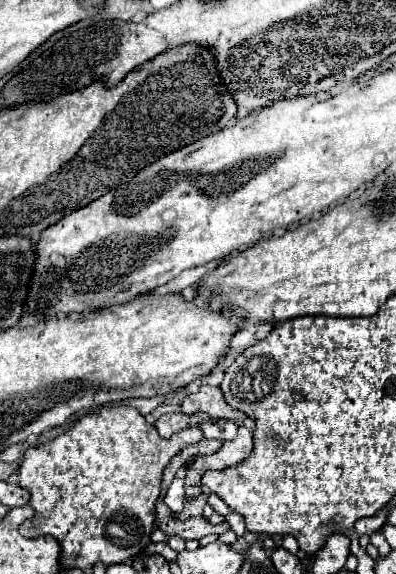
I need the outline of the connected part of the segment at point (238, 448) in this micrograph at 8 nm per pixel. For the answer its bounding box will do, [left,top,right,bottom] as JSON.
[186,426,254,498]

